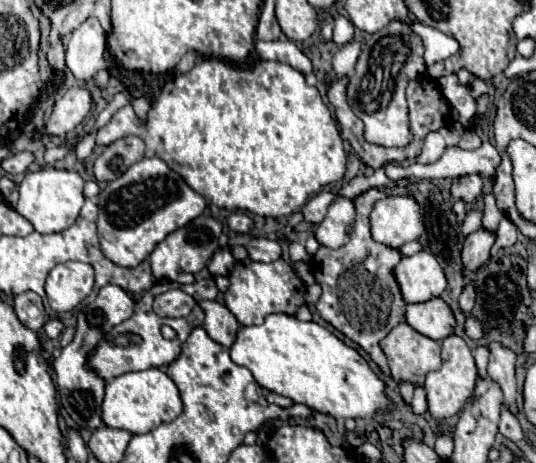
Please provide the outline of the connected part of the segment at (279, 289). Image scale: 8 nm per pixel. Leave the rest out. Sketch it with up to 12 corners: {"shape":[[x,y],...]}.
{"shape":[[284,259],[238,261],[224,301],[240,325],[296,315],[306,285]]}

